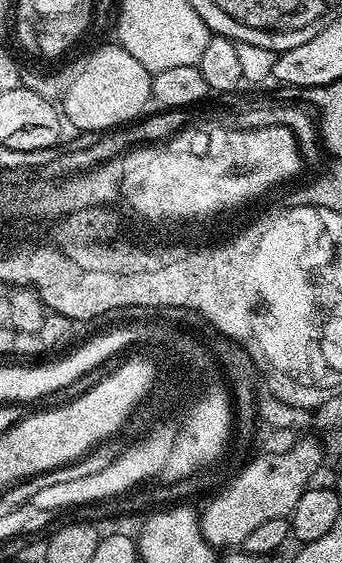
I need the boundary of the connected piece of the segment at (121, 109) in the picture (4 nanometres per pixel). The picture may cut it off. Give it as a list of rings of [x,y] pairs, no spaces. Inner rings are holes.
[[[119,43],[112,44],[95,50],[86,59],[85,66],[81,70],[76,70],[76,77],[64,95],[63,117],[68,124],[70,121],[74,125],[74,130],[86,133],[97,130],[114,130],[126,123],[136,122],[149,109],[147,107],[149,103],[151,104],[153,97],[153,77],[147,71],[147,67],[143,67],[143,63],[139,63],[139,59],[135,59],[135,55],[131,55]]]

